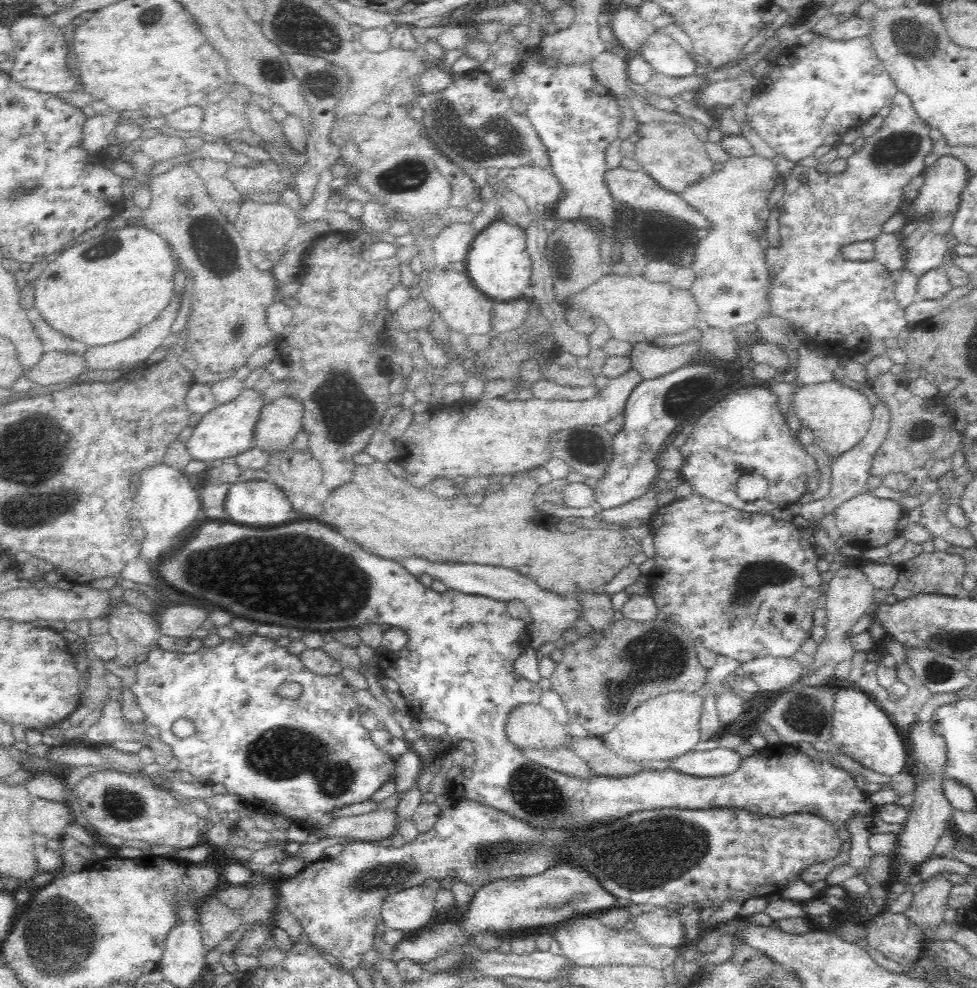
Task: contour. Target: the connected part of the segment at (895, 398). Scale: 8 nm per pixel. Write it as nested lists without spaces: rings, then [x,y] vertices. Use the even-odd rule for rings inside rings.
[[[890,371],[871,383],[873,393],[884,400],[891,413],[888,433],[870,466],[871,476],[884,478],[890,473],[908,475],[914,468],[924,467],[952,431],[951,411],[940,412],[940,407],[937,406],[932,410],[927,409],[925,400],[913,394],[904,384]]]

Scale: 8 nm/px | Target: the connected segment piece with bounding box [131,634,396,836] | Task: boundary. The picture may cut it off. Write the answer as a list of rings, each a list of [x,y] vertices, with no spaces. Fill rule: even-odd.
[[[257,634],[250,636],[235,636],[232,639],[225,639],[215,648],[200,647],[196,652],[185,653],[180,651],[166,651],[158,648],[148,652],[148,656],[144,662],[137,664],[135,667],[135,681],[132,683],[131,691],[134,696],[134,703],[144,714],[143,723],[148,731],[158,736],[166,746],[170,746],[173,758],[178,760],[177,768],[184,772],[190,773],[195,781],[208,782],[209,784],[221,784],[225,788],[226,793],[236,794],[240,796],[246,806],[252,808],[254,813],[282,814],[289,818],[290,822],[300,823],[306,826],[309,832],[317,836],[318,830],[326,830],[334,820],[336,820],[336,812],[352,806],[352,804],[360,804],[370,800],[378,789],[386,782],[394,780],[396,759],[380,750],[371,739],[369,732],[362,728],[359,721],[360,704],[353,697],[354,688],[350,686],[340,674],[336,676],[318,676],[308,670],[308,680],[300,680],[304,678],[302,674],[306,672],[306,667],[302,668],[298,656],[288,654],[284,647],[276,647],[272,638],[264,638]],[[286,682],[297,682],[302,686],[302,694],[298,698],[282,698],[278,694],[280,684]],[[178,720],[188,720],[194,726],[194,732],[185,738],[180,738],[172,733],[172,726]]]

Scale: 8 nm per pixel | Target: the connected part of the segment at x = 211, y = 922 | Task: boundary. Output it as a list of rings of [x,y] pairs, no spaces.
[[[217,896],[211,897],[198,908],[197,920],[202,933],[203,946],[207,953],[212,952],[218,943],[227,938],[240,926],[240,912],[228,911],[217,901]]]

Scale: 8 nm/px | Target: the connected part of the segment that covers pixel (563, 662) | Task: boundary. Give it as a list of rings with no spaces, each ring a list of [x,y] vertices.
[[[654,617],[642,622],[623,618],[610,623],[601,631],[593,629],[577,640],[561,644],[563,655],[550,676],[551,689],[558,692],[571,720],[585,728],[588,737],[602,738],[620,722],[620,718],[628,716],[638,704],[652,696],[658,696],[668,690],[700,690],[707,677],[708,670],[700,664],[695,644],[680,626],[668,618],[661,620]]]

